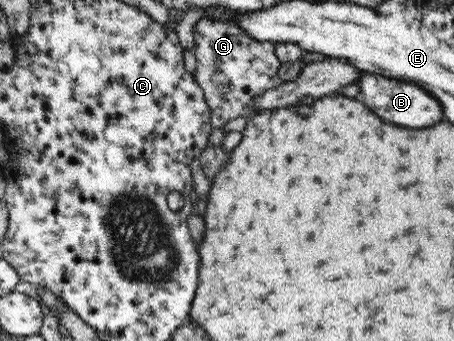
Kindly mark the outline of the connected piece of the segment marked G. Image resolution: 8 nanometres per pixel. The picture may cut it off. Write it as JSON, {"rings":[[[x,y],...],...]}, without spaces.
{"rings":[[[231,16],[226,20],[202,18],[193,24],[193,53],[198,62],[194,79],[203,89],[214,128],[221,128],[241,116],[251,118],[251,114],[259,112],[254,108],[254,98],[283,83],[278,77],[282,62],[275,54],[276,45],[251,38],[239,23],[236,16]]]}

